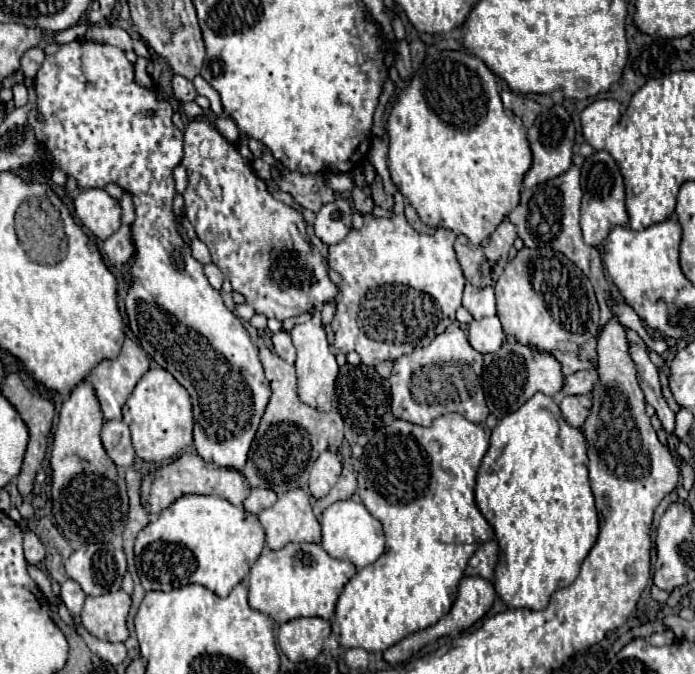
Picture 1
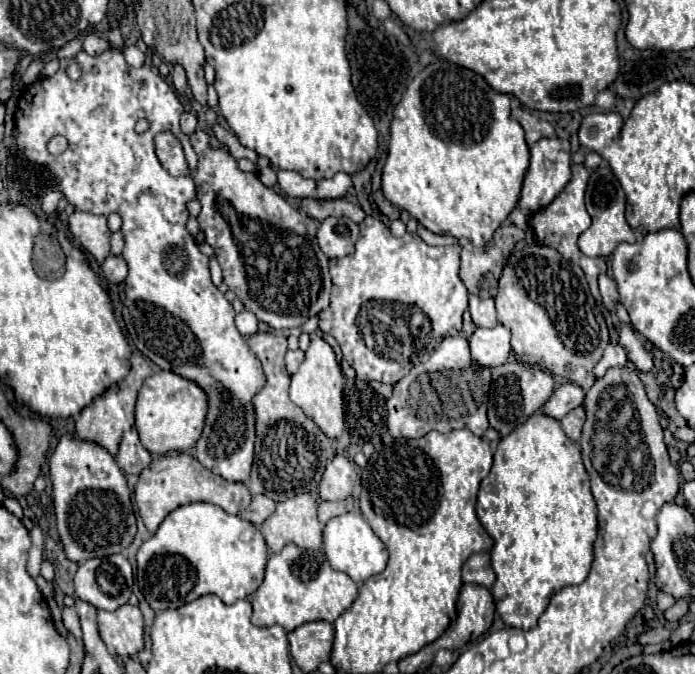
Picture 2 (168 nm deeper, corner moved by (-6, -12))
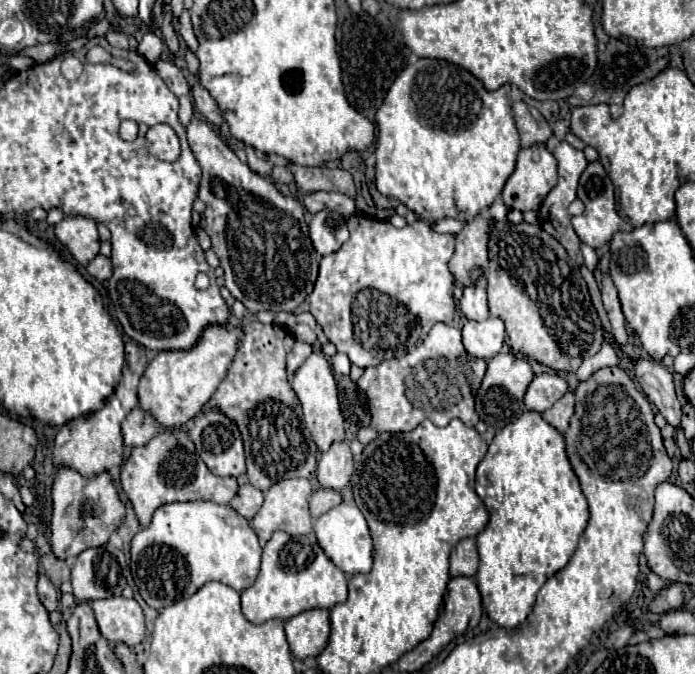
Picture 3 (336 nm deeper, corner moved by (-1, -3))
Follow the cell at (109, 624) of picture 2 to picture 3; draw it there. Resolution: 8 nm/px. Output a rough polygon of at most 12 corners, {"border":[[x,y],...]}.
{"border":[[136,599],[92,601],[106,641],[134,647],[145,619]]}

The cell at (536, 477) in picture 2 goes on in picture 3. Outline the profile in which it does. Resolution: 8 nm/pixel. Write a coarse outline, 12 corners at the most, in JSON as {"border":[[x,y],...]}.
{"border":[[524,411],[476,469],[488,617],[514,629],[588,503],[564,435]]}

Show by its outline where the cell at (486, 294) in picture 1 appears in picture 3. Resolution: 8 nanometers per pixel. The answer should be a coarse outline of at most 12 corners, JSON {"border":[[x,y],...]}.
{"border":[[466,287],[462,313],[472,321],[488,319],[486,289]]}

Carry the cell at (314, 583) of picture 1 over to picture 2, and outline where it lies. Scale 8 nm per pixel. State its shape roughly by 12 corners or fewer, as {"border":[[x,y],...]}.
{"border":[[287,544],[251,594],[255,626],[335,622],[357,584]]}

